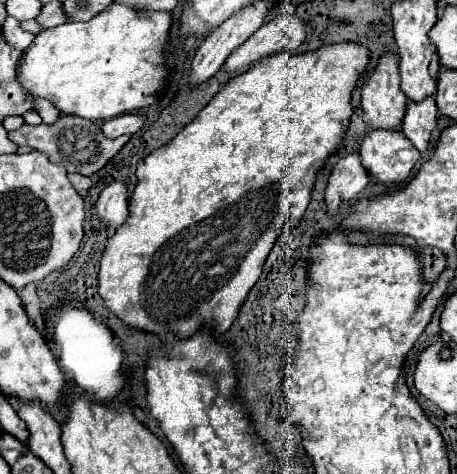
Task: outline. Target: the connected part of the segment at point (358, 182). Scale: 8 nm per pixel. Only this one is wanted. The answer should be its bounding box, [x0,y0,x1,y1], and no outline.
[325,153,369,215]

